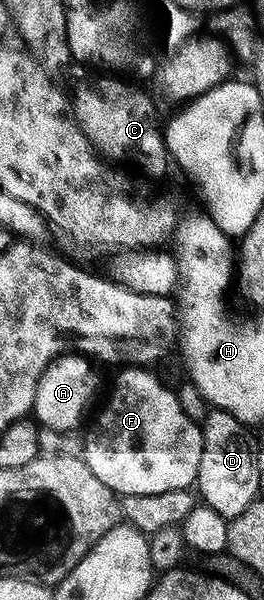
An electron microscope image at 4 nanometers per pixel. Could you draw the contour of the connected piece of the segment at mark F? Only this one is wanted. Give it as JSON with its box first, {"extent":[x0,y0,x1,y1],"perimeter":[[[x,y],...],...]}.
{"extent":[83,366,203,497],"perimeter":[[[127,366],[116,372],[119,373],[115,376],[115,385],[83,440],[83,461],[101,482],[105,482],[105,486],[109,486],[109,490],[120,497],[190,489],[196,483],[201,463],[203,433],[200,425],[186,416],[176,393],[167,389],[151,370],[143,366]]]}

